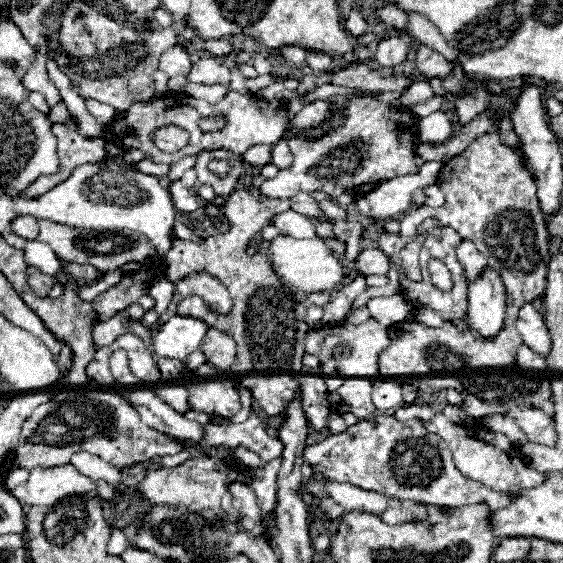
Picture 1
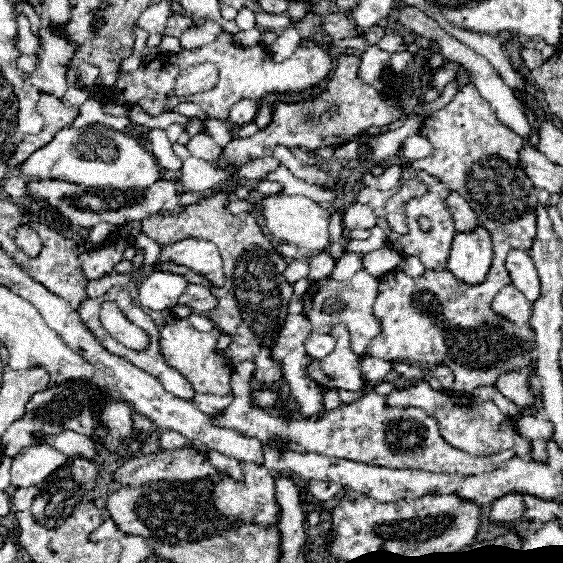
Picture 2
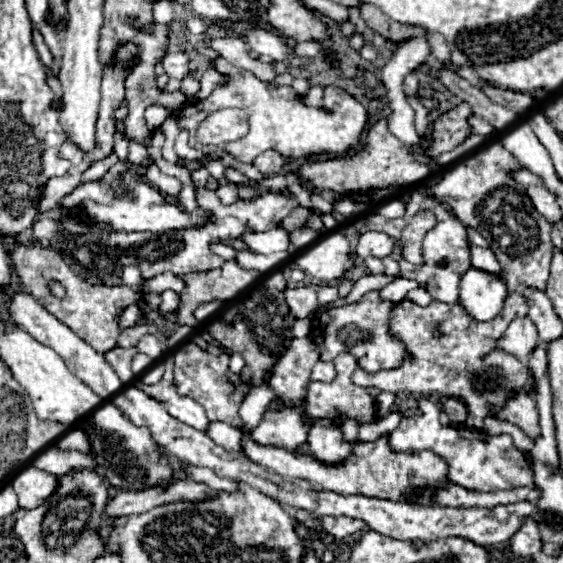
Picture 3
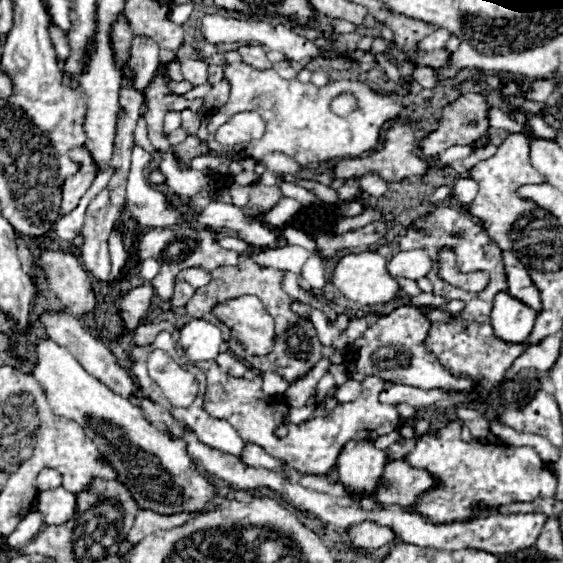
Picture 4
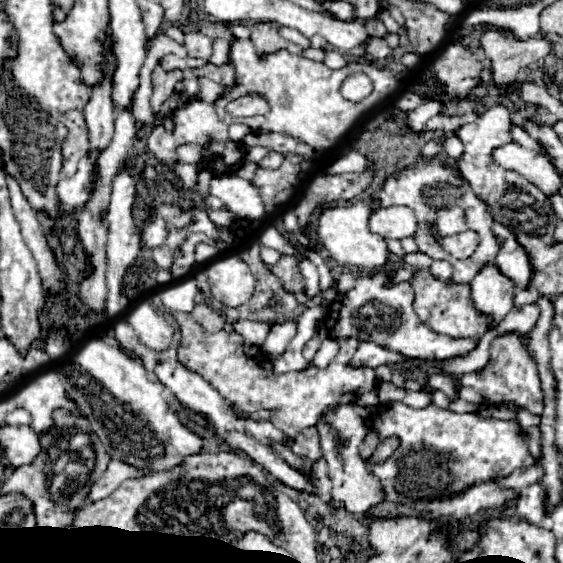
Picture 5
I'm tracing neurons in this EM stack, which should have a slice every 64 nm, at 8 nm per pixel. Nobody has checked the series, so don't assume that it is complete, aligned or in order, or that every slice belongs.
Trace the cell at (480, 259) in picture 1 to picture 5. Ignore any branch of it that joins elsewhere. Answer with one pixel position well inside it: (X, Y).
(511, 258)

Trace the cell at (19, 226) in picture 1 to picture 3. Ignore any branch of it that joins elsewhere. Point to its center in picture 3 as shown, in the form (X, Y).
(45, 230)

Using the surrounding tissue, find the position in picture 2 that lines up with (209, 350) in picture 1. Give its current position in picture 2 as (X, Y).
(194, 298)

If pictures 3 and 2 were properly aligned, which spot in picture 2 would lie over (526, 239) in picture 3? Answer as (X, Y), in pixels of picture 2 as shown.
(513, 208)

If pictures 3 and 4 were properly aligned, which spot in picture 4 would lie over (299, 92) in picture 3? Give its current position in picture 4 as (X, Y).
(314, 90)

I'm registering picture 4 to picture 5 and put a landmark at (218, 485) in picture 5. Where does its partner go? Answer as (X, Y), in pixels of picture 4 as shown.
(246, 532)

